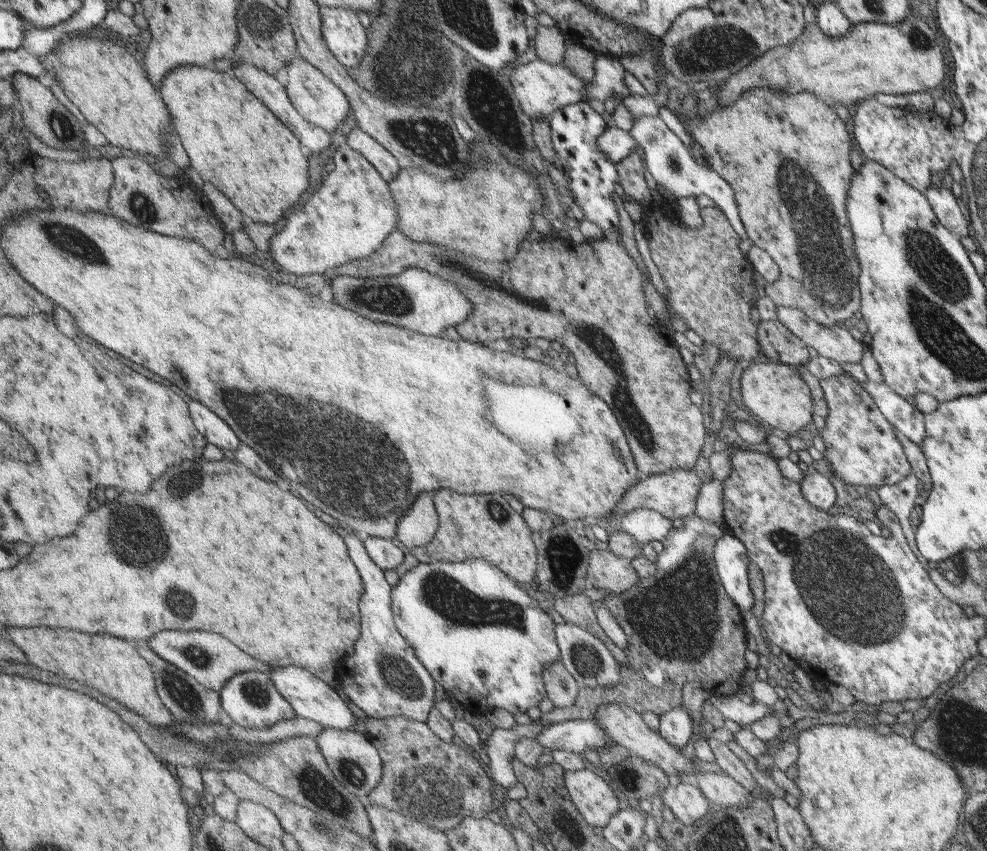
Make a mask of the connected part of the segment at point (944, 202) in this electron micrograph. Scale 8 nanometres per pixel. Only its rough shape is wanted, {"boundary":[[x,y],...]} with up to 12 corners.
{"boundary":[[949,190],[925,191],[938,221],[955,236],[969,226]]}

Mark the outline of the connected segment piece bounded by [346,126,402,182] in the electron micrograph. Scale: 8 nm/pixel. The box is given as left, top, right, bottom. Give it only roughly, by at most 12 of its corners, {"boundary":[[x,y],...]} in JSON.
{"boundary":[[361,132],[346,142],[366,157],[387,182],[402,168],[382,144]]}

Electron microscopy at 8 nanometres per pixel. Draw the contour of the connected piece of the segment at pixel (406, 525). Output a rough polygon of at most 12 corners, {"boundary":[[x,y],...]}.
{"boundary":[[417,496],[397,521],[403,546],[425,546],[434,538],[433,496]]}

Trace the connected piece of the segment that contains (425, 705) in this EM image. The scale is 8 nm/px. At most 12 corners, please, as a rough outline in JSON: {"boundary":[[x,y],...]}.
{"boundary":[[363,539],[343,540],[367,580],[363,636],[338,667],[369,718],[426,722],[433,680],[399,634],[389,584]]}

